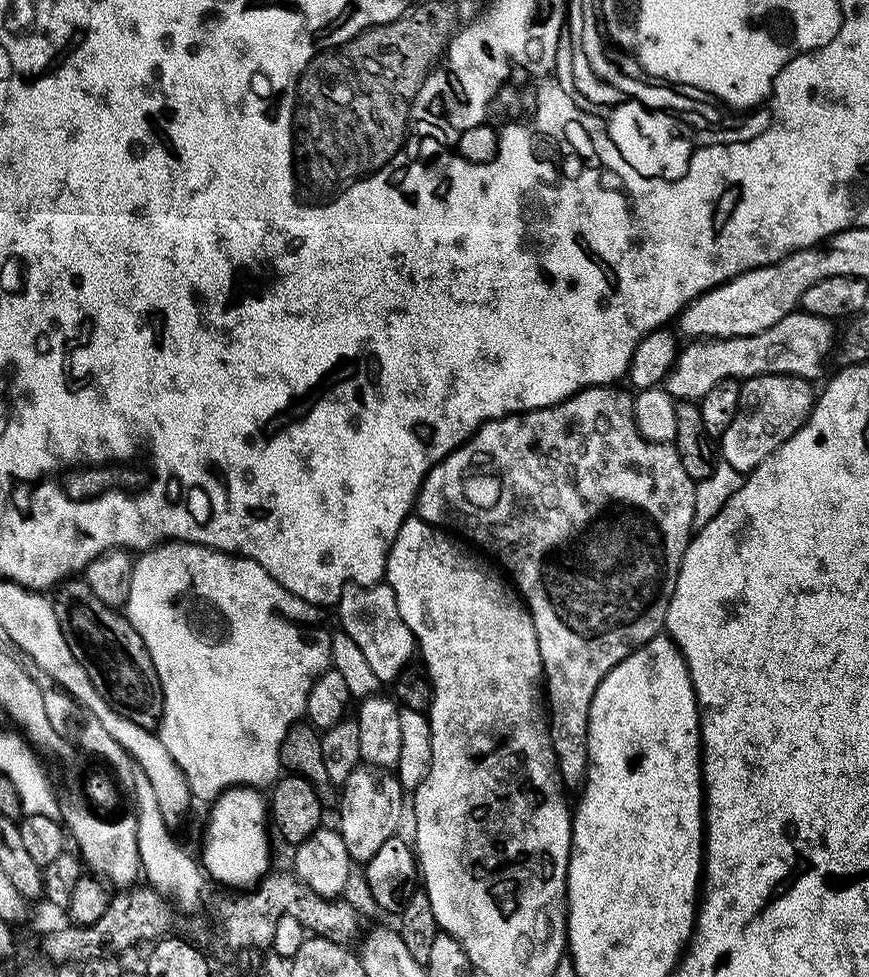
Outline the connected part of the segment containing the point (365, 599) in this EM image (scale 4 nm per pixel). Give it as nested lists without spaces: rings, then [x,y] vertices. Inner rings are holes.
[[[387,582],[349,586],[340,595],[339,608],[339,627],[362,650],[370,669],[381,682],[395,681],[401,670],[409,667],[411,660],[408,659],[414,656],[417,646],[410,626],[406,626],[406,622],[402,622],[402,614],[398,614],[398,598],[394,598],[391,586]]]

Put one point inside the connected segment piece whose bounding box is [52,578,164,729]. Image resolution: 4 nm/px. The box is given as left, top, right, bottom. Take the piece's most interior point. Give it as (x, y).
(102, 640)

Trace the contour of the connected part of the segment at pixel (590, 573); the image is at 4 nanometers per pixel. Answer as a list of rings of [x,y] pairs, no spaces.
[[[597,386],[583,388],[581,392],[574,393],[550,408],[534,408],[531,412],[514,412],[501,420],[488,420],[467,442],[431,468],[416,496],[414,512],[421,520],[444,530],[457,528],[465,536],[465,541],[473,540],[477,549],[485,548],[489,557],[497,556],[500,559],[499,567],[510,577],[511,583],[518,589],[531,612],[538,650],[544,663],[548,733],[556,755],[556,766],[560,770],[560,779],[565,785],[579,785],[588,771],[590,702],[602,678],[606,678],[608,671],[618,666],[618,662],[622,662],[628,653],[661,635],[666,610],[678,582],[678,570],[688,549],[688,541],[694,535],[692,519],[696,516],[696,484],[692,481],[687,466],[680,461],[681,453],[672,444],[656,444],[641,434],[636,425],[632,402],[633,397],[627,396],[620,386]]]

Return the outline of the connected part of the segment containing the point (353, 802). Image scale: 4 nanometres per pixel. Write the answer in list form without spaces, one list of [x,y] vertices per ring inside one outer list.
[[[368,766],[356,768],[342,786],[338,796],[340,824],[338,831],[354,862],[367,862],[378,854],[386,838],[397,835],[400,819],[406,816],[406,792],[395,775],[373,770]]]

